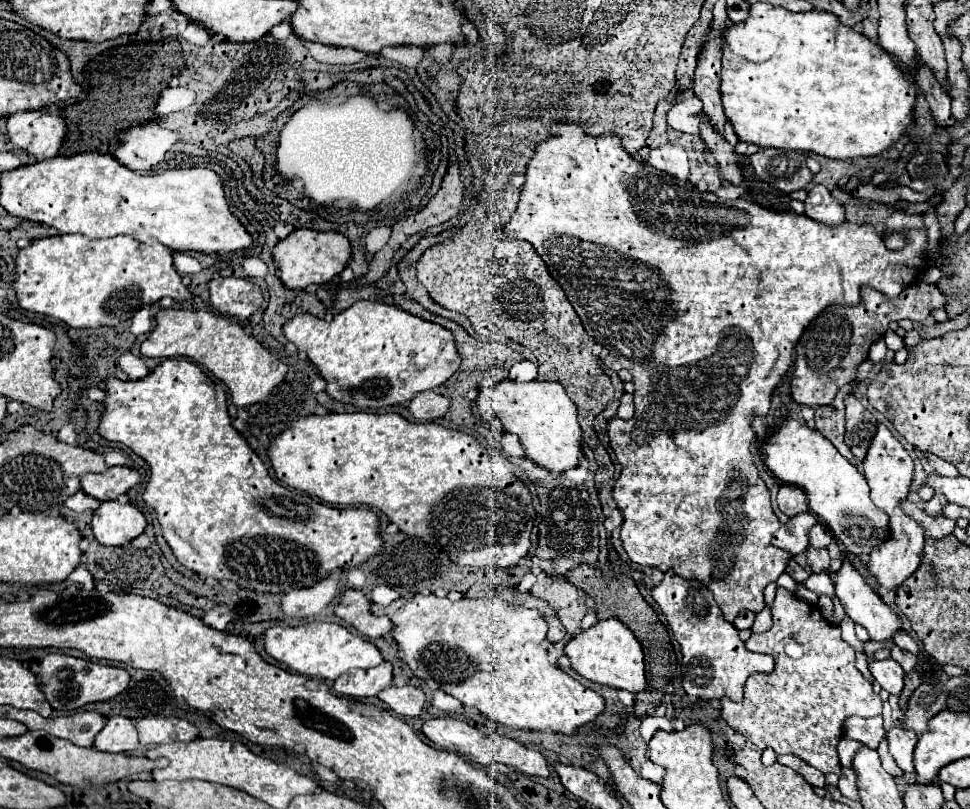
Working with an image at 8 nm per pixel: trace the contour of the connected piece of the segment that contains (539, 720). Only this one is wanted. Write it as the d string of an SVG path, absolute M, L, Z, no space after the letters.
M413 594L409 600L399 598L389 606L371 604L375 616L387 616L393 622L393 640L399 646L399 658L407 662L411 672L423 682L439 688L463 702L463 706L477 708L485 716L505 724L513 730L551 730L573 734L579 726L595 720L603 708L603 696L579 684L561 668L549 664L547 652L541 646L547 634L547 622L537 610L513 606L499 598L461 598L449 602L435 594Z

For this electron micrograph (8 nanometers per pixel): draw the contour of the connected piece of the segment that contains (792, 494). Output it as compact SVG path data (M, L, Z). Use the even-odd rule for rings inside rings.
M781 486L779 494L777 494L777 504L779 504L779 510L783 514L787 514L789 518L793 518L793 516L809 510L805 492L801 492L795 486Z

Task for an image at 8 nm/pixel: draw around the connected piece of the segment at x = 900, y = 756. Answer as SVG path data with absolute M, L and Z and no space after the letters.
M893 726L887 730L887 744L889 744L889 754L895 758L895 764L905 772L913 774L913 750L917 744L919 736L913 730L903 730L899 726Z

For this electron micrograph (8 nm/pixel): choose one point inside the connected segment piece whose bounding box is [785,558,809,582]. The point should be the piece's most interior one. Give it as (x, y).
(793, 569)

